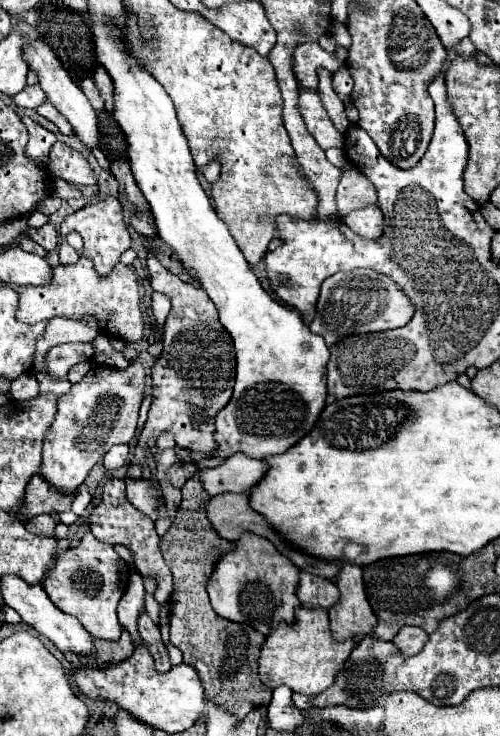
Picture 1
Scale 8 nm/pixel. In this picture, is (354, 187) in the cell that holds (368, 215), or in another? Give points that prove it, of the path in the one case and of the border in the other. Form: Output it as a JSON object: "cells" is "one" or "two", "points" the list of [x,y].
{"cells":"two","points":[[344,219],[344,217],[347,216],[347,214],[350,214],[354,209],[359,209],[366,205],[378,205]]}

